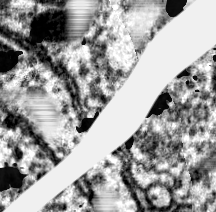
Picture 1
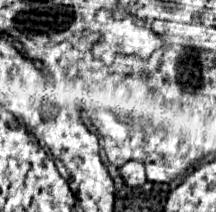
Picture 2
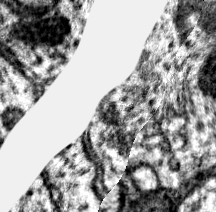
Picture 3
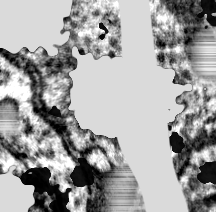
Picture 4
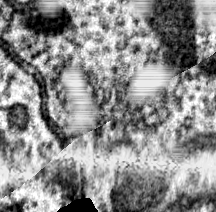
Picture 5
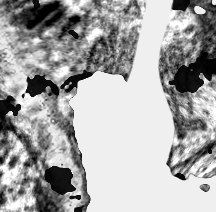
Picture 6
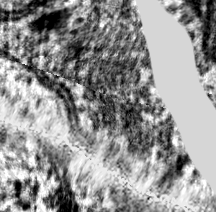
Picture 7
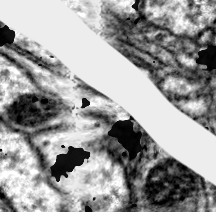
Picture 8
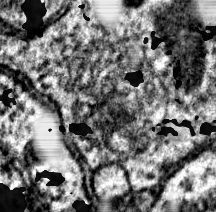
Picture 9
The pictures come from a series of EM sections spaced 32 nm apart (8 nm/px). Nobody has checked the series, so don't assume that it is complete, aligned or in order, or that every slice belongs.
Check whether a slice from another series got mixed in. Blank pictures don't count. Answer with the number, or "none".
8

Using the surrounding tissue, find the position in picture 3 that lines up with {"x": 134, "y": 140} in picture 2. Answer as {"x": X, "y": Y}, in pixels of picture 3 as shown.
{"x": 147, "y": 145}

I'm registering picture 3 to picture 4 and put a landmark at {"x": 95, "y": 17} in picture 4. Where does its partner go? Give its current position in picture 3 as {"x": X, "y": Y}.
{"x": 148, "y": 66}

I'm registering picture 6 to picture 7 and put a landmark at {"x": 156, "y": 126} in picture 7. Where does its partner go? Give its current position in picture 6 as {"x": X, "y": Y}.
{"x": 183, "y": 108}

